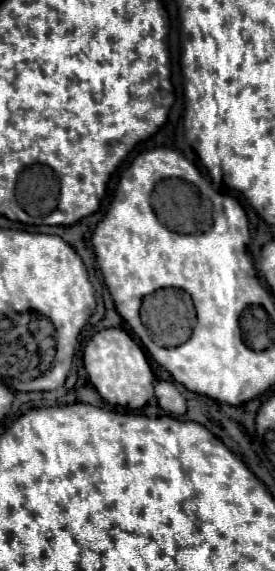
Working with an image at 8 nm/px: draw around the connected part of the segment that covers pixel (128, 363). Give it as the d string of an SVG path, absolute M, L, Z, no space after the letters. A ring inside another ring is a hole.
M103 329L95 333L83 349L83 363L91 383L111 405L141 409L153 397L153 371L149 361L125 329Z

